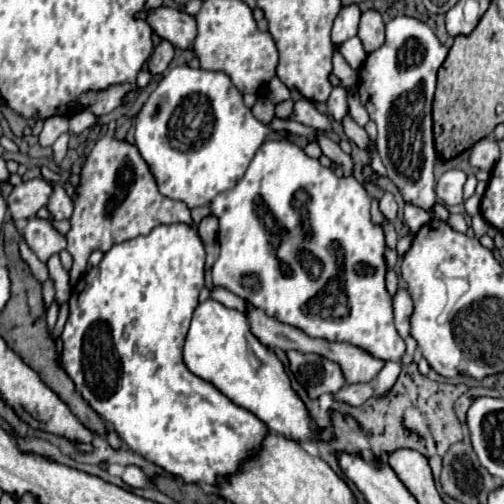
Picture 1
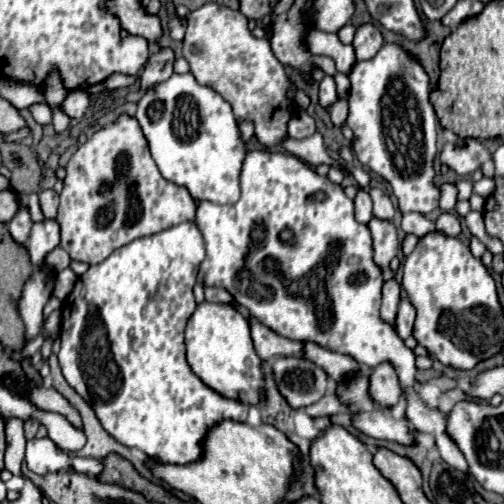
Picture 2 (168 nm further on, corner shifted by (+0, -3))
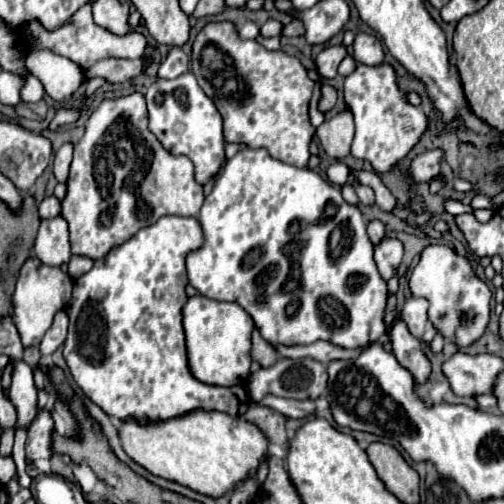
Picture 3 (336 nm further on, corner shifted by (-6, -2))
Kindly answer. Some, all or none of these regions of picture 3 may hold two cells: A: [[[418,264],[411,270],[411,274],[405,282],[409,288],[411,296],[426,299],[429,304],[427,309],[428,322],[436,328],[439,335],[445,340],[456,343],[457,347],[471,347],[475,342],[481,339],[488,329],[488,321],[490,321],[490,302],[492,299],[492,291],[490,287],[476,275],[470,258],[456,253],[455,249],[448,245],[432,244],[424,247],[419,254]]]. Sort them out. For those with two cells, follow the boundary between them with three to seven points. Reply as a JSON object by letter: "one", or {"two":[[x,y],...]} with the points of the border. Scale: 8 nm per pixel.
{"A":"one"}

